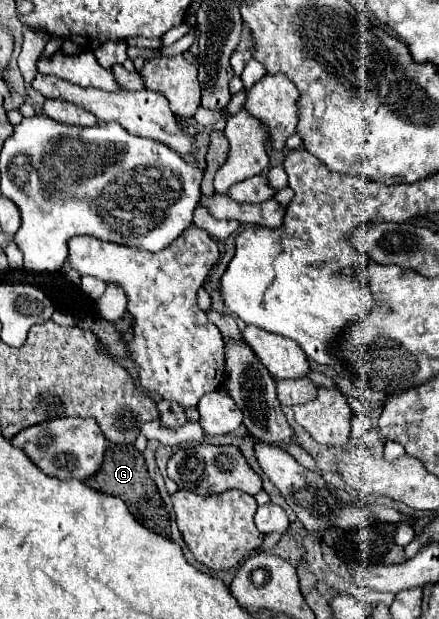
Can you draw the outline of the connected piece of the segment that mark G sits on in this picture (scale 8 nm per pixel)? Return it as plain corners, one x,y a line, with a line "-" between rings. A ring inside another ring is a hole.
109,445
101,469
93,477
89,477
85,483
89,487
101,491
101,493
109,493
109,495
115,495
115,497
123,499
125,505
129,507
131,515
143,527
151,529
153,533
165,535
165,537
171,535
171,529
169,529
169,513
165,509
165,503
163,503
163,499
161,499
161,495
159,495
153,479
147,475
147,467
145,467
143,455
133,445
115,445
115,447

